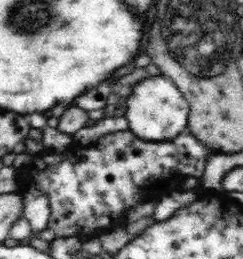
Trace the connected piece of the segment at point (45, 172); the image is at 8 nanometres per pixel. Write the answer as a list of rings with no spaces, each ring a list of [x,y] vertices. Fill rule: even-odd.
[[[186,129],[170,141],[149,142],[138,138],[132,131],[112,131],[108,135],[100,135],[99,139],[88,139],[87,146],[79,143],[79,147],[68,147],[61,153],[54,153],[53,150],[47,149],[42,154],[36,153],[31,163],[24,167],[16,169],[19,188],[38,187],[39,191],[49,200],[50,215],[47,229],[54,232],[54,239],[69,237],[84,237],[84,241],[95,239],[102,231],[111,230],[114,219],[118,219],[124,211],[135,207],[142,202],[142,193],[146,191],[144,187],[152,179],[168,179],[174,173],[182,175],[192,175],[200,179],[203,175],[208,154],[211,148],[204,144],[196,137],[190,135],[190,130]],[[136,175],[146,179],[142,185],[136,185]]]

